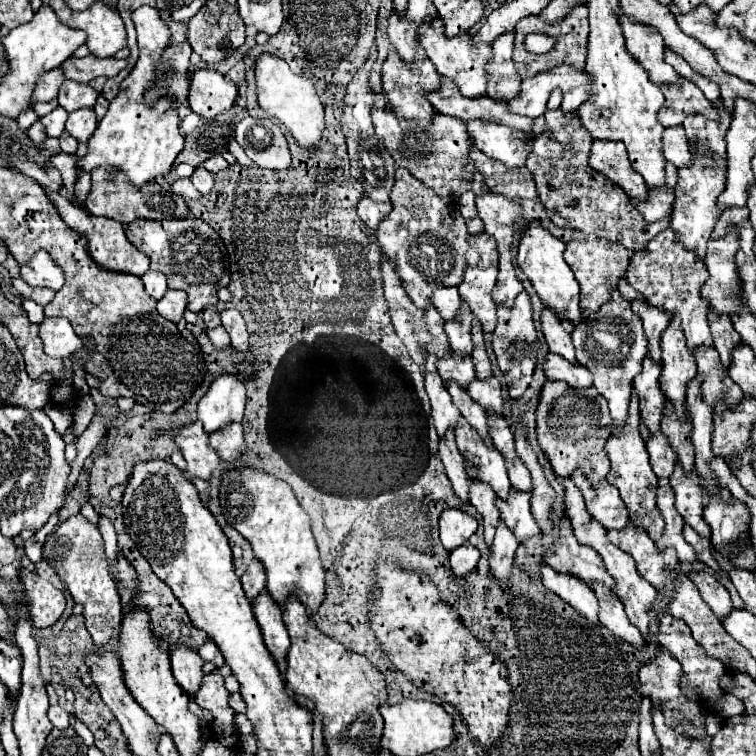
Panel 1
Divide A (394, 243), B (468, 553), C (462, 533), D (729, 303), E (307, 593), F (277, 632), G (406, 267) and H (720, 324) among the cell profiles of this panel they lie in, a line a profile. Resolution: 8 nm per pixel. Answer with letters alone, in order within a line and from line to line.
A G
B
C
D
E
F
H

